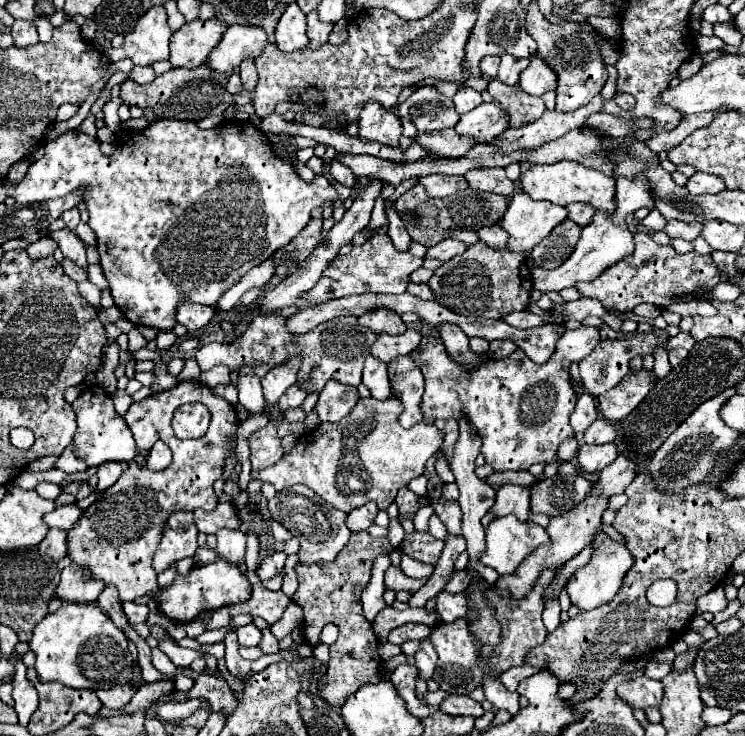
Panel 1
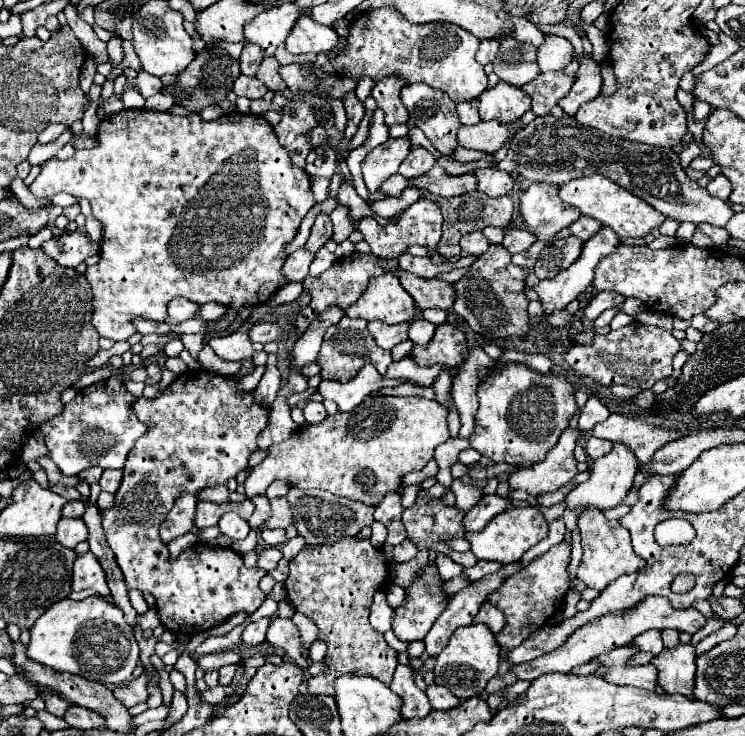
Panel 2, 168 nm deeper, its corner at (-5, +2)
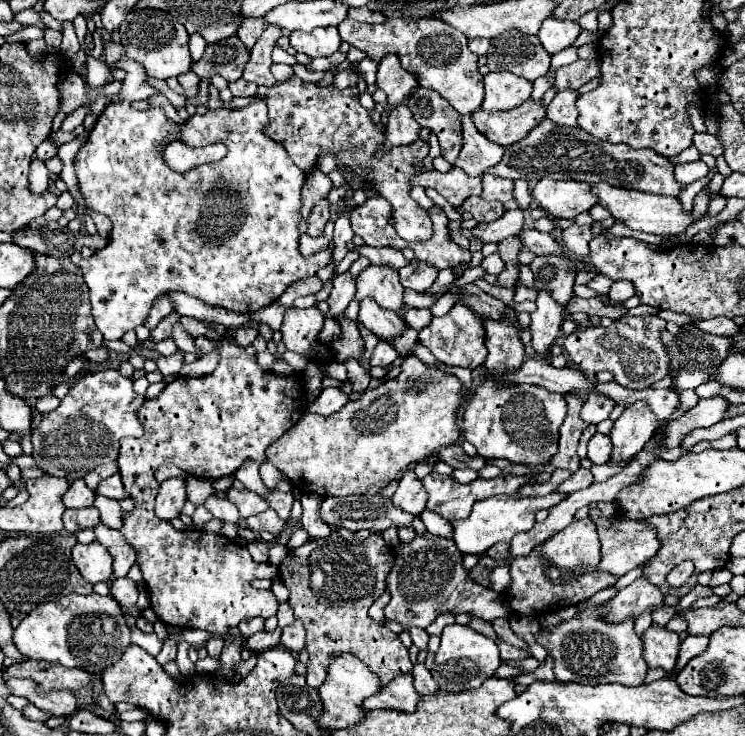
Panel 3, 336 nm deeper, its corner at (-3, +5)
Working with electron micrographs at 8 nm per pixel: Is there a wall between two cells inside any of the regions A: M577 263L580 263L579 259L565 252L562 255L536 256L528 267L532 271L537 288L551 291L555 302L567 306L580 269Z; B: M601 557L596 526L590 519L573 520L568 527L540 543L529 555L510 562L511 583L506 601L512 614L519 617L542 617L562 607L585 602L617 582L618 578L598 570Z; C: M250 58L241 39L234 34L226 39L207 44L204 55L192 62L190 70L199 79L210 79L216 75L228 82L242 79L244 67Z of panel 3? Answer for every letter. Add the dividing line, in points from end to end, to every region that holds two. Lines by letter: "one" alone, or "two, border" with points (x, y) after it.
A: one
B: one
C: one

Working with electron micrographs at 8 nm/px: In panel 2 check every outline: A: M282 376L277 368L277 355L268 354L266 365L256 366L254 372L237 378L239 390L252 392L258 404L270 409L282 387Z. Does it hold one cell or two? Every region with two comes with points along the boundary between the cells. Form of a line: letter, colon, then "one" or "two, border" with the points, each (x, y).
A: two, border (266, 365), (258, 383), (251, 391)

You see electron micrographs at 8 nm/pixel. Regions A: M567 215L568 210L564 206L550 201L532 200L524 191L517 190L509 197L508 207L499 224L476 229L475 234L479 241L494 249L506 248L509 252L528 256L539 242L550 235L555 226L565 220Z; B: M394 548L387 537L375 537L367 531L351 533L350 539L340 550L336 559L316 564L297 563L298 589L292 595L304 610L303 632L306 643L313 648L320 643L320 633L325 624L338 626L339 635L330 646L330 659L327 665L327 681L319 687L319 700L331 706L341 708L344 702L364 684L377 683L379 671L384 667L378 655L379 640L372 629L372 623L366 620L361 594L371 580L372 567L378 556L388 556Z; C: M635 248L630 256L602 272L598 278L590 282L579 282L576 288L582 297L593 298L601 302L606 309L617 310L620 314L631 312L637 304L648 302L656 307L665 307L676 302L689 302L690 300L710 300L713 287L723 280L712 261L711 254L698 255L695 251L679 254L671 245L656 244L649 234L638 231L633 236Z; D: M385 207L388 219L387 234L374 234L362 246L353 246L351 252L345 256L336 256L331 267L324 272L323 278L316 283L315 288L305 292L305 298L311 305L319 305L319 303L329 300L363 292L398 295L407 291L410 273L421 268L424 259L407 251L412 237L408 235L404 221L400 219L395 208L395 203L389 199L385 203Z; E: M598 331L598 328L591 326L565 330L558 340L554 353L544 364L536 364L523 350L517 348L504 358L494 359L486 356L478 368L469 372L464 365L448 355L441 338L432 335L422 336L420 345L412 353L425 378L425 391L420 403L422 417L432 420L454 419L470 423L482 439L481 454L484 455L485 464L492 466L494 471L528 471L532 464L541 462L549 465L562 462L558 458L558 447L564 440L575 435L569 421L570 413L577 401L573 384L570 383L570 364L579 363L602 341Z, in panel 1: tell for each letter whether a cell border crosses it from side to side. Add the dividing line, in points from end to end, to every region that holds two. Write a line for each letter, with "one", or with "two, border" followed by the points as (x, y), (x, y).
A: two, border (499, 224), (508, 236), (505, 244), (506, 247)
B: one
C: one
D: two, border (387, 234), (397, 250), (406, 251)
E: one

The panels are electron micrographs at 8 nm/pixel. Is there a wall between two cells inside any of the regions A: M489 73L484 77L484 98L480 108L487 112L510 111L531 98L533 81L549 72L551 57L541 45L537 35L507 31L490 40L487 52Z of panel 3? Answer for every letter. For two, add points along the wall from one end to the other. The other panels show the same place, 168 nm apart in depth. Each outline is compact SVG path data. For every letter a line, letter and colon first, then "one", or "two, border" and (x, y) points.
A: two, border (490, 72), (507, 70), (532, 82)

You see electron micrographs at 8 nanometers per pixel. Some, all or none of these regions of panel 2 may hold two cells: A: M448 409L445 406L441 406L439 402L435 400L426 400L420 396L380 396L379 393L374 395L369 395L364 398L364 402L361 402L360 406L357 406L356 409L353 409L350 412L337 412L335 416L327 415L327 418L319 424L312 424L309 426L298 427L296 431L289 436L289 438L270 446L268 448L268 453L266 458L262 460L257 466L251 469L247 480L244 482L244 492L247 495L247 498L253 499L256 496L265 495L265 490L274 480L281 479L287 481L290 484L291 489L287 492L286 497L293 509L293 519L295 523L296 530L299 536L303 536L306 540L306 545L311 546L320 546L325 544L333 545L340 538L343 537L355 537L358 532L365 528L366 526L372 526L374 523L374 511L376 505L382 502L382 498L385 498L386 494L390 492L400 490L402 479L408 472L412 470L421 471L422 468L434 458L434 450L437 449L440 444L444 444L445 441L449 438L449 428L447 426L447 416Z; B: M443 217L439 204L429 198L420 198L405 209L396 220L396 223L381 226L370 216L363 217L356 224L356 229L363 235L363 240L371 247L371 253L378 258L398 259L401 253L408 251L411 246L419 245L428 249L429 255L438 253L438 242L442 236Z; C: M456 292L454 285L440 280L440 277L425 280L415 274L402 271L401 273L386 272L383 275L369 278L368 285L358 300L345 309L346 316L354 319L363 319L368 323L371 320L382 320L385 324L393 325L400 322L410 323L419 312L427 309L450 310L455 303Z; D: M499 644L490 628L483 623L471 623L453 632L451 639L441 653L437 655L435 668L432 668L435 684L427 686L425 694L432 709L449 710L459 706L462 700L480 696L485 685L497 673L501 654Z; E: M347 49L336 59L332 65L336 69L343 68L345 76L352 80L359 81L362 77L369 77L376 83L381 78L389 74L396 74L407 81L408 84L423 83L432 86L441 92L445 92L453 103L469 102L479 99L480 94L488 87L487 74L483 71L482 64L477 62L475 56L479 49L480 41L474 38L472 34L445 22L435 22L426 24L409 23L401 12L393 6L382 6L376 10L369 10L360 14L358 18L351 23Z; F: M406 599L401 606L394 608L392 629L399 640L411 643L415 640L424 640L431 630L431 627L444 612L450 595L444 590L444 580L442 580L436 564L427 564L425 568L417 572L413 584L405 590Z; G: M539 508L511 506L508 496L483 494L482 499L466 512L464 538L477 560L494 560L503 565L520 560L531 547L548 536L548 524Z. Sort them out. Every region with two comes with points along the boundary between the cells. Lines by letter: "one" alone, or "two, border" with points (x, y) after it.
A: two, border (291, 487), (296, 486), (301, 489), (320, 488), (353, 500), (375, 505)
B: one
C: two, border (396, 272), (395, 274), (400, 281), (400, 285), (412, 298), (413, 305), (419, 311)
D: two, border (435, 684), (443, 685), (461, 700)
E: one
F: one
G: two, border (510, 507), (497, 513), (479, 530), (466, 532)

